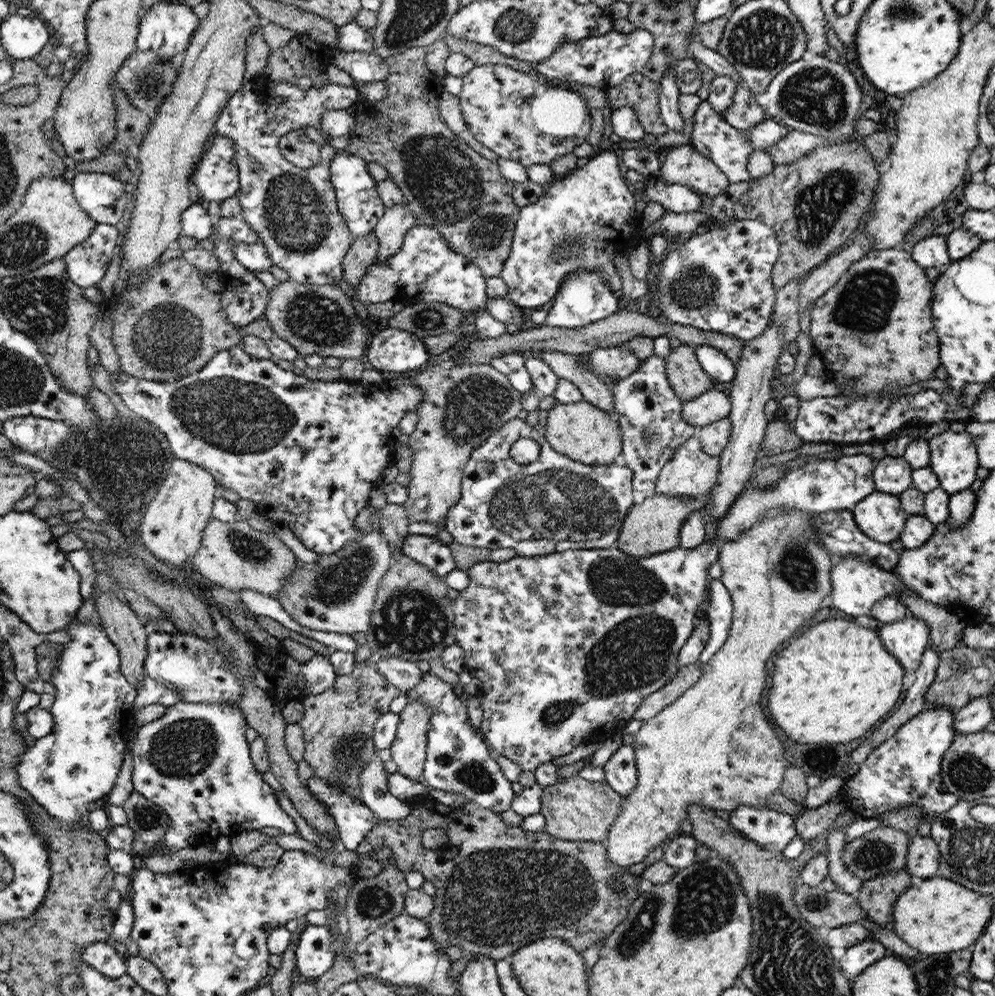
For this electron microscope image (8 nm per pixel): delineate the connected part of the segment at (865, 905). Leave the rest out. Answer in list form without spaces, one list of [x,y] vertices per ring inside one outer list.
[[[900,872],[878,875],[876,878],[863,881],[856,898],[864,910],[866,918],[877,925],[890,927],[893,922],[894,904],[910,886],[910,876]]]

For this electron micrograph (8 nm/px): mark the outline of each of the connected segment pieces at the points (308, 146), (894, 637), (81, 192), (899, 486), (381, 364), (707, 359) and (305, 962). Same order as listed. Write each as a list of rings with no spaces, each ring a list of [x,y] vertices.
[[[300,129],[287,132],[279,140],[279,148],[283,155],[298,168],[312,168],[321,161],[317,144],[306,137]]]
[[[910,614],[902,620],[878,625],[877,629],[884,648],[898,659],[905,672],[915,672],[931,642],[927,622]]]
[[[78,173],[71,181],[76,200],[98,223],[118,224],[127,209],[125,185],[115,174]]]
[[[885,456],[877,460],[873,470],[876,491],[899,495],[912,486],[912,471],[910,463],[903,457]]]
[[[387,326],[373,336],[365,361],[382,373],[403,373],[420,368],[431,359],[426,345],[415,334]]]
[[[694,346],[694,354],[696,360],[705,370],[711,379],[713,379],[718,386],[724,386],[735,377],[735,364],[730,358],[727,358],[720,350],[708,346]]]
[[[308,925],[298,937],[295,961],[298,972],[310,980],[318,980],[333,963],[335,949],[328,926]]]

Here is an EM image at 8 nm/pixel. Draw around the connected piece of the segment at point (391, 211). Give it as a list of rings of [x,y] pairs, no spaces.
[[[404,201],[387,207],[386,214],[374,230],[379,238],[379,256],[376,263],[387,263],[401,249],[404,235],[416,224],[410,209]]]

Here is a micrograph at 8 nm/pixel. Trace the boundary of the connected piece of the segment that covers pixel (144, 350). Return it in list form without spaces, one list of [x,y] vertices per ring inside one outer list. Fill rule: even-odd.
[[[174,258],[144,281],[138,288],[126,288],[121,295],[111,300],[112,341],[120,357],[120,368],[126,374],[162,382],[188,376],[206,367],[216,353],[238,347],[243,342],[244,334],[228,321],[227,310],[219,293],[209,292],[202,286],[200,272],[196,266],[188,264],[184,258]]]

